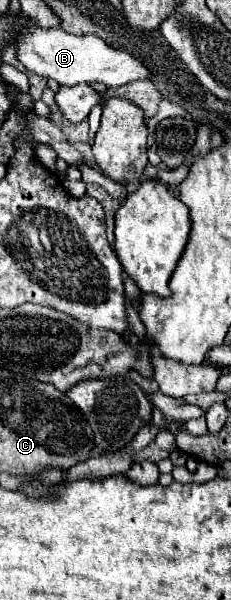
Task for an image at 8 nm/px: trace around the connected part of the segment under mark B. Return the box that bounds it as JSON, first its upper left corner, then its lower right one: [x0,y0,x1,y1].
[17,26,151,86]

